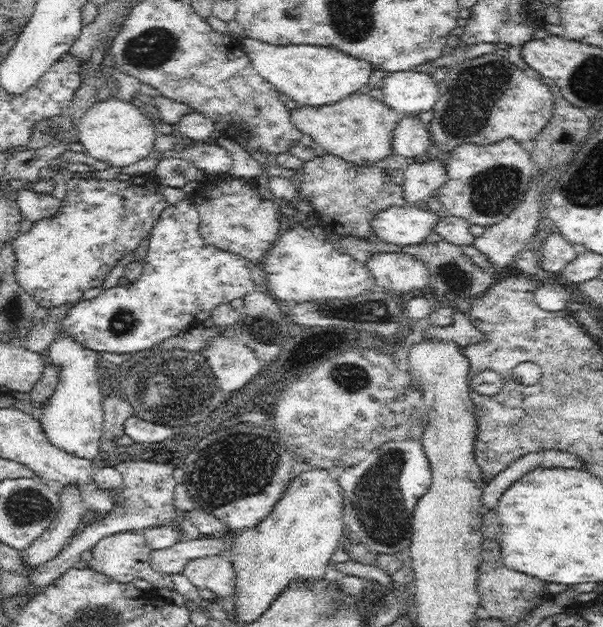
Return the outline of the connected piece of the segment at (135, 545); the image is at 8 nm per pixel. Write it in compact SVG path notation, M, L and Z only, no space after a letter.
M122 531L108 535L100 539L91 550L93 558L86 566L103 573L103 575L125 584L131 583L135 579L145 579L155 590L160 587L172 590L171 574L167 575L167 572L157 571L152 567L151 553L154 549L147 545L142 531Z

